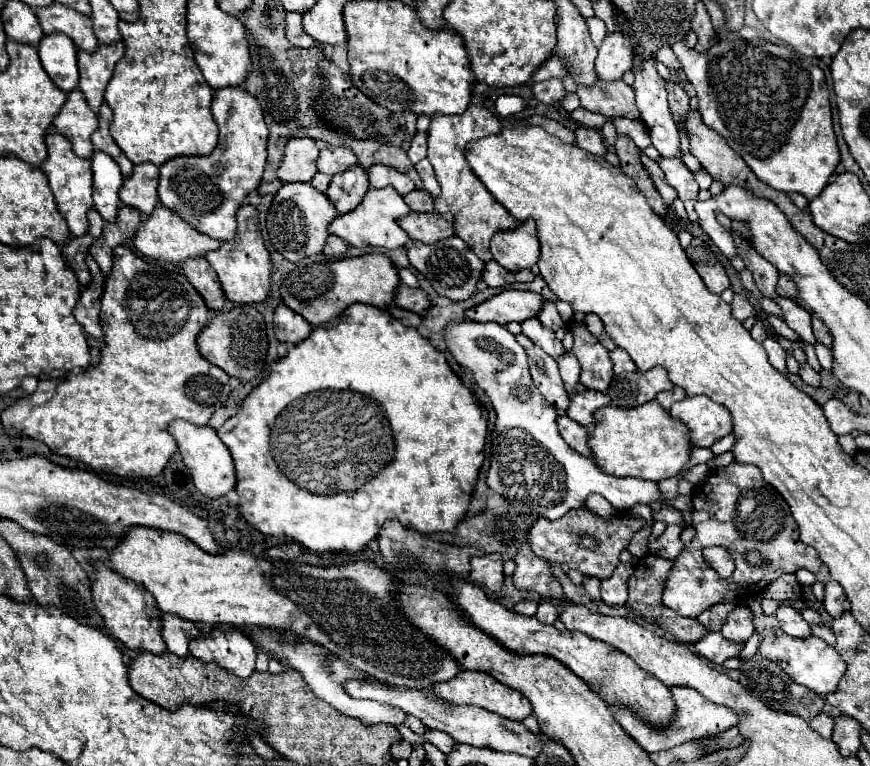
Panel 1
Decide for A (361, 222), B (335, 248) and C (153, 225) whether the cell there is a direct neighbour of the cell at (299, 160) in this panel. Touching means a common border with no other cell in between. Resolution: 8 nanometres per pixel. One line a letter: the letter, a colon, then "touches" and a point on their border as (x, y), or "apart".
A: apart
B: apart
C: apart

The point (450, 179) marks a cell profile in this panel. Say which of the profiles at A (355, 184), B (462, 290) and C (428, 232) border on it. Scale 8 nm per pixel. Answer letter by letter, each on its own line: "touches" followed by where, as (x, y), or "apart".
A: apart
B: touches (470, 248)
C: touches (451, 215)

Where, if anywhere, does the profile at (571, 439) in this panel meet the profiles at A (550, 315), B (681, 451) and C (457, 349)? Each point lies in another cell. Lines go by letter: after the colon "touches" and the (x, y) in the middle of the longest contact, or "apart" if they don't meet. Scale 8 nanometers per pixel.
A: apart
B: touches (590, 444)
C: touches (567, 443)

